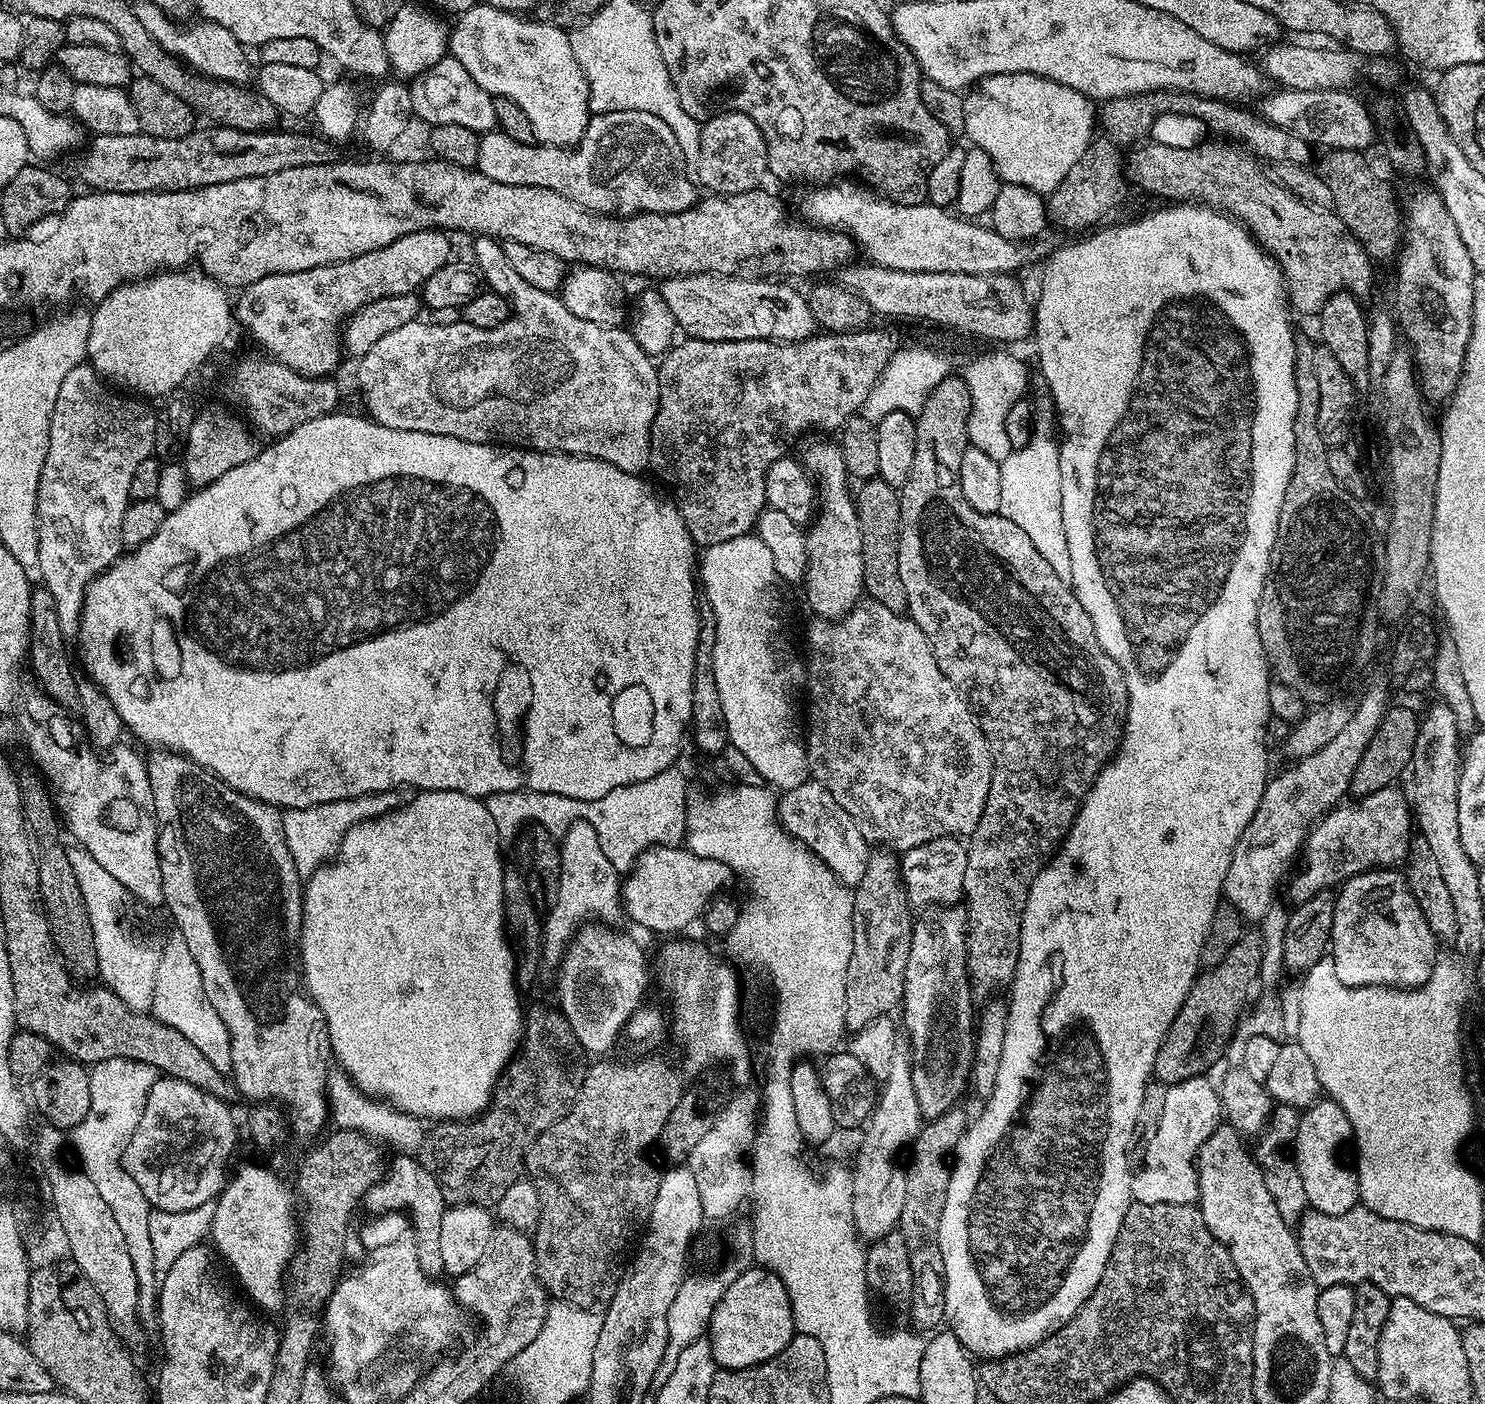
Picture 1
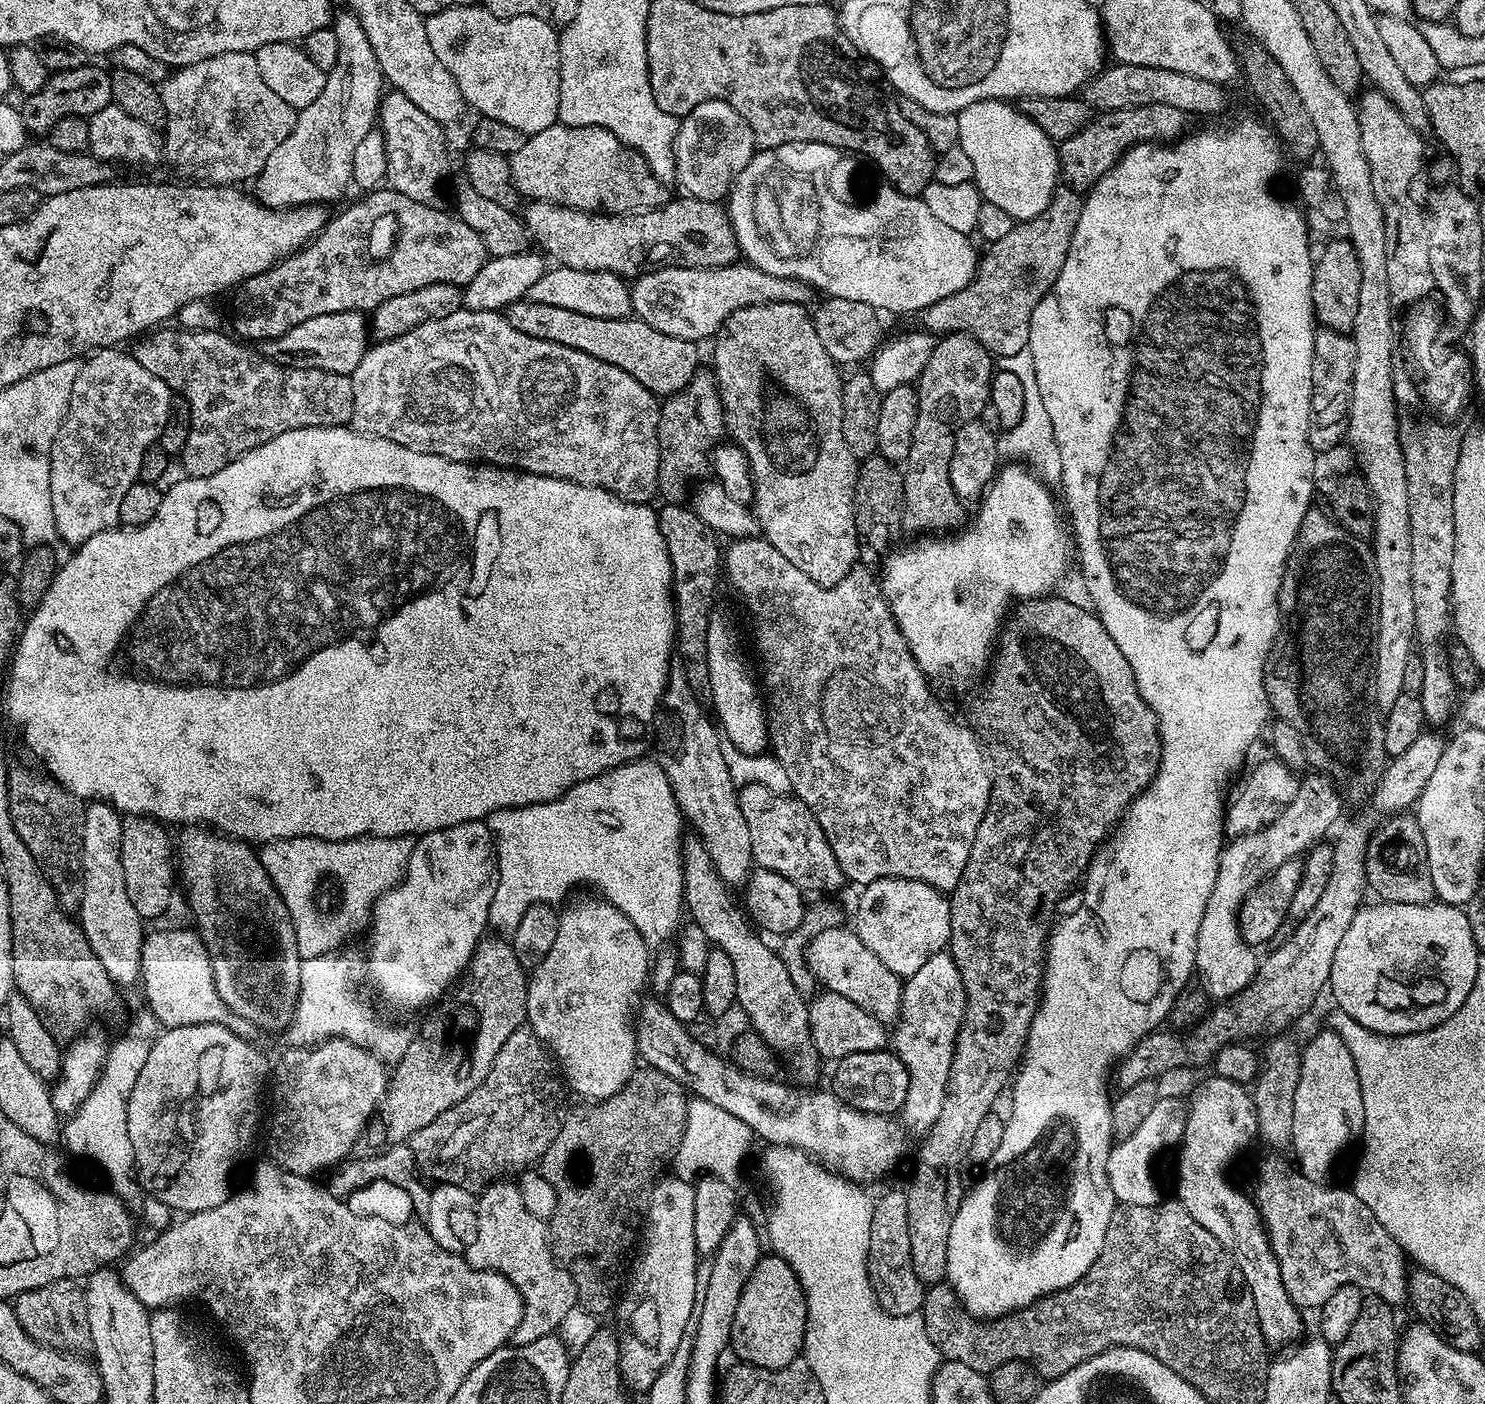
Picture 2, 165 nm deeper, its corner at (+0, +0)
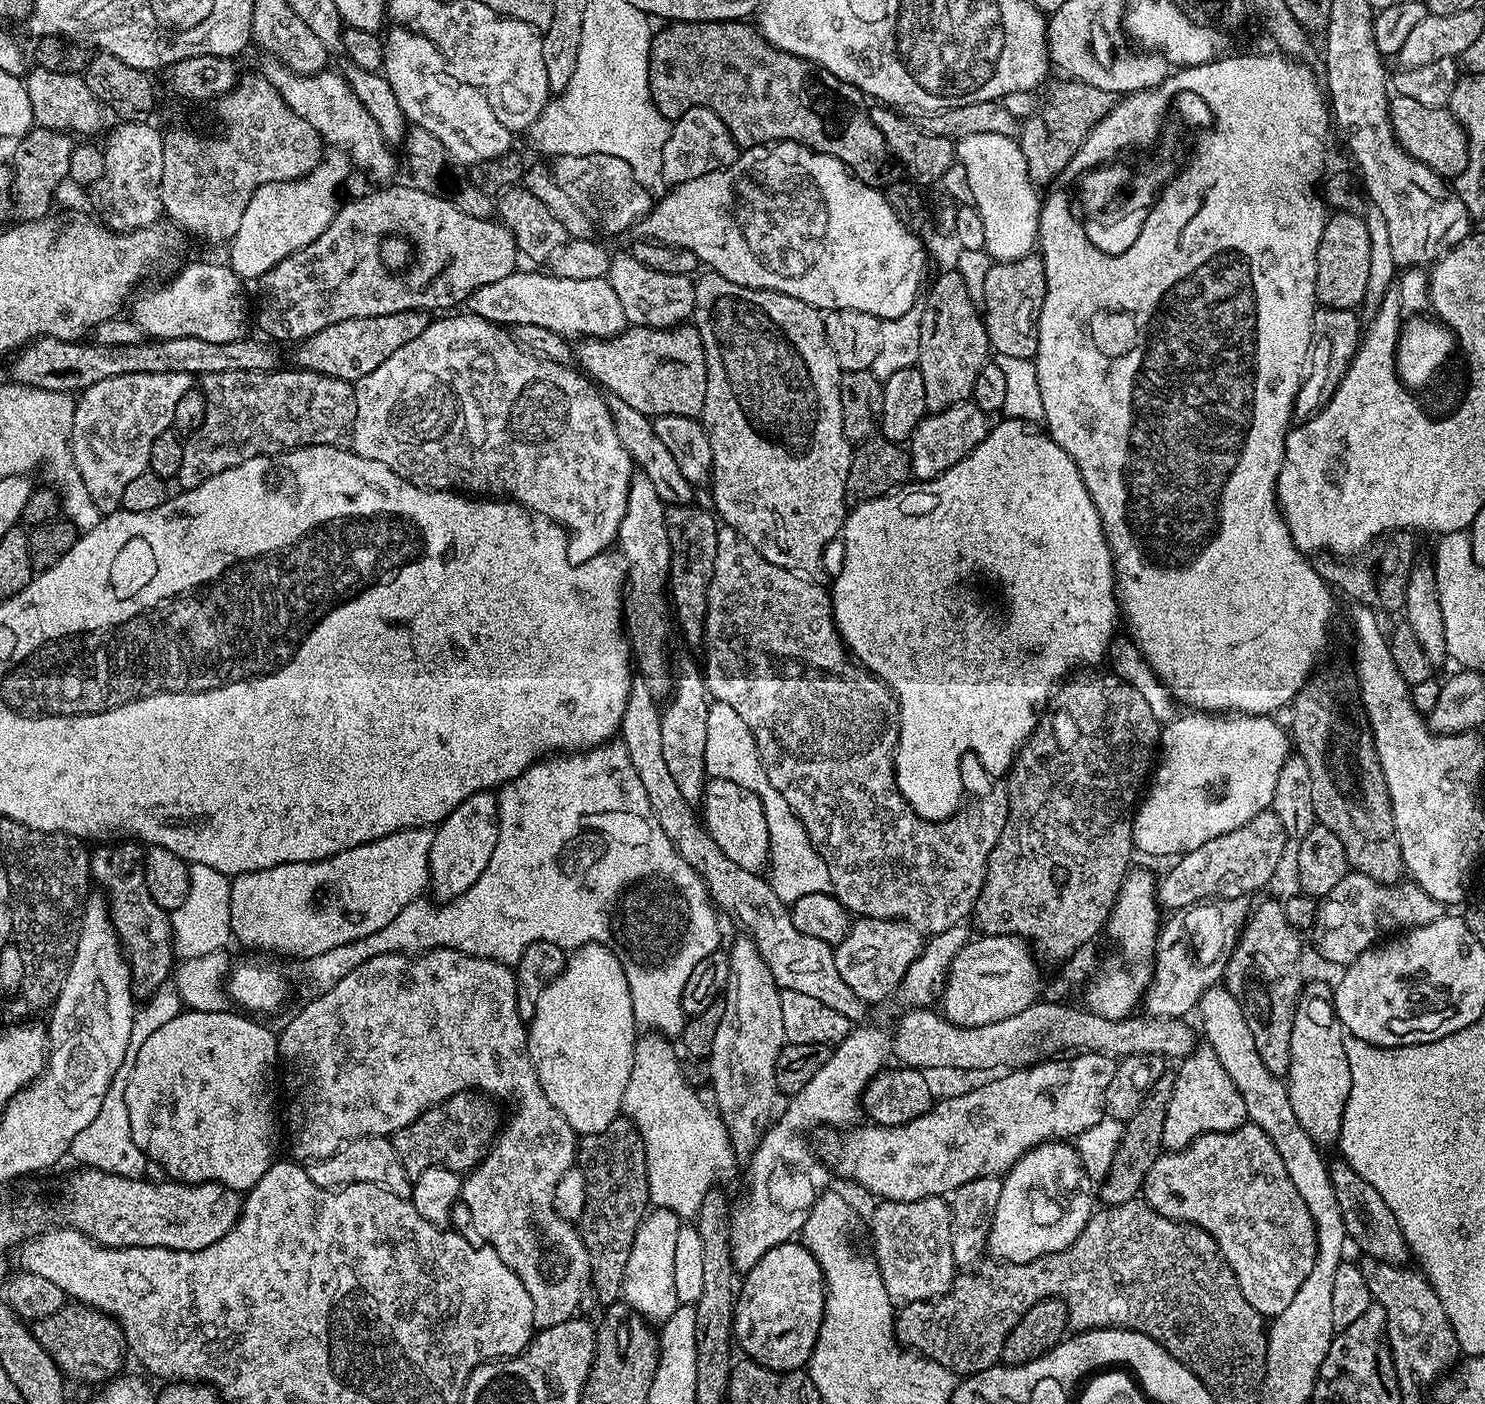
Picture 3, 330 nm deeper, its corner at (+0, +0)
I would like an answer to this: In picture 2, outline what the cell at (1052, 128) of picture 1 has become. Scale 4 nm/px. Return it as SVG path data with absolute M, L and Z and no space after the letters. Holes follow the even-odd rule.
M979 100L955 113L960 147L974 166L974 183L985 201L1004 210L1014 222L1038 218L1052 201L1061 175L1057 145L1015 103Z

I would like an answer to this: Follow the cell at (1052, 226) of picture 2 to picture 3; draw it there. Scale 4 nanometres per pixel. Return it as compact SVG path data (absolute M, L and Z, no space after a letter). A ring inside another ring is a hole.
M1039 255L1023 256L1009 264L993 263L985 280L982 315L991 351L996 356L1027 360L1035 357L1038 350L1038 322L1047 289L1044 261Z

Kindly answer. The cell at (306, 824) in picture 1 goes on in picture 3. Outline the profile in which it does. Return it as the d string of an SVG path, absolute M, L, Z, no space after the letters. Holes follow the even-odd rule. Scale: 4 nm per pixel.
M431 827L407 828L324 860L279 864L231 877L230 926L235 943L311 958L382 930L405 906L425 895L435 837Z

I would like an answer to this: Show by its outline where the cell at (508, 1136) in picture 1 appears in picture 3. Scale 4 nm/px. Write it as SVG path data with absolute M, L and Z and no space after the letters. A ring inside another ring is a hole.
M455 1092L450 1099L425 1107L417 1115L421 1116L405 1128L397 1127L391 1141L406 1174L414 1178L427 1168L445 1168L461 1174L471 1172L484 1159L498 1128L498 1120L496 1124L487 1103L491 1104L483 1095Z

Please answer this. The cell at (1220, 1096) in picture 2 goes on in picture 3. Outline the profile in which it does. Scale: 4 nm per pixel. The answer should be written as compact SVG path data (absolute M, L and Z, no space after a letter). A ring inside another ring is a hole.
M1196 1046L1188 1056L1179 1061L1176 1080L1171 1081L1170 1106L1166 1110L1166 1126L1162 1126L1164 1148L1185 1148L1194 1138L1211 1132L1229 1132L1241 1128L1248 1120L1246 1102L1238 1094L1238 1086L1230 1082L1230 1074L1218 1062L1218 1054L1207 1046Z

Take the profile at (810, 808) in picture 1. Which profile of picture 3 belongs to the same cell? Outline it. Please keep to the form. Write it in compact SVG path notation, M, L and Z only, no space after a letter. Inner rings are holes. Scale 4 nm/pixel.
M713 775L704 785L702 826L708 831L710 838L718 842L718 850L722 850L722 854L726 854L726 858L730 858L734 866L742 866L742 870L759 873L760 867L763 864L765 867L770 860L770 834L759 795L745 785L734 782L727 775L715 776Z

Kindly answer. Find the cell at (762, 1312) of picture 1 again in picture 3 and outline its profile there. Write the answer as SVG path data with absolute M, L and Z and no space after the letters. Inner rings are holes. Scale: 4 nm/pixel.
M789 1242L766 1250L754 1267L743 1273L732 1334L747 1359L775 1372L794 1372L812 1359L823 1317L824 1272L803 1243Z

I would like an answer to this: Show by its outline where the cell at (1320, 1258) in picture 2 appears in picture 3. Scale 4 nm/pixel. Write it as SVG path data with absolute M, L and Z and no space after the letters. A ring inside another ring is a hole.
M1245 1122L1241 1128L1235 1128L1229 1132L1202 1134L1198 1138L1194 1138L1194 1142L1190 1142L1185 1148L1165 1151L1154 1162L1154 1166L1150 1166L1150 1170L1146 1174L1142 1199L1145 1204L1150 1205L1154 1211L1166 1218L1207 1230L1214 1238L1216 1249L1223 1256L1224 1263L1234 1274L1234 1278L1238 1282L1238 1290L1242 1290L1242 1298L1246 1298L1246 1302L1250 1302L1250 1306L1254 1306L1254 1310L1258 1310L1258 1314L1262 1317L1274 1318L1278 1314L1282 1314L1282 1310L1286 1310L1286 1306L1290 1306L1294 1294L1298 1294L1298 1286L1302 1286L1306 1274L1310 1274L1310 1270L1314 1267L1314 1258L1316 1257L1314 1218L1310 1218L1310 1210L1306 1208L1306 1202L1302 1202L1302 1194L1298 1194L1294 1182L1290 1182L1290 1174L1286 1174L1286 1162L1282 1162L1282 1158L1278 1158L1278 1150L1274 1150L1274 1142L1270 1142L1267 1134L1254 1123Z

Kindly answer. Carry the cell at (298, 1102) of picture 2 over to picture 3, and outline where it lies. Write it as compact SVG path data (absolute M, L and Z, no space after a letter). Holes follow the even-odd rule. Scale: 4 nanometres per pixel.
M431 948L429 952L421 952L419 954L405 954L402 952L395 952L394 954L380 954L369 960L364 960L362 966L358 966L354 970L350 970L350 974L346 974L346 978L342 978L332 988L323 989L284 1029L279 1029L278 1032L278 1060L282 1065L282 1088L288 1091L288 1128L286 1124L286 1132L292 1135L292 1152L291 1155L295 1157L297 1161L308 1162L313 1160L325 1160L330 1158L330 1154L334 1154L339 1148L343 1148L345 1144L349 1144L352 1140L357 1140L359 1136L387 1136L391 1137L394 1132L394 1123L392 1124L392 1108L416 1108L415 1110L423 1109L425 1106L431 1106L433 1104L440 1104L444 1100L450 1099L455 1092L467 1092L469 1090L475 1090L477 1093L483 1094L485 1097L493 1098L497 1096L500 1100L505 1100L508 1104L513 1104L516 1109L512 1112L512 1117L508 1121L503 1121L502 1127L495 1133L494 1139L485 1154L484 1159L467 1173L462 1180L462 1204L468 1207L468 1216L472 1219L472 1224L476 1227L476 1232L481 1236L483 1243L489 1248L493 1248L498 1254L498 1258L502 1258L502 1262L506 1262L506 1266L510 1266L510 1270L514 1270L518 1274L518 1278L526 1286L526 1294L530 1294L530 1302L534 1302L534 1322L536 1328L549 1328L550 1326L558 1326L558 1322L566 1322L573 1319L577 1315L576 1307L584 1300L584 1291L587 1293L590 1288L590 1281L592 1279L592 1267L590 1266L590 1254L586 1250L586 1246L582 1242L579 1231L569 1221L563 1220L560 1215L554 1210L554 1186L558 1186L558 1178L562 1178L562 1174L566 1170L570 1170L578 1160L578 1135L570 1126L570 1123L566 1122L566 1118L562 1116L550 1104L550 1099L546 1098L546 1094L543 1093L542 1086L539 1084L538 1074L535 1073L535 1068L531 1064L530 1054L527 1050L528 1044L528 1029L526 1027L526 1021L518 1014L518 1002L516 1001L516 973L507 964L500 964L496 960L490 958L482 958L481 956L471 956L465 952L459 952L453 948Z

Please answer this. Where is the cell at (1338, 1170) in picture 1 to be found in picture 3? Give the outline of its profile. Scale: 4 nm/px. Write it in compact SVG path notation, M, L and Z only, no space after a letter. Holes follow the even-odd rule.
M1320 980L1309 984L1307 981L1301 987L1294 1010L1286 1083L1290 1106L1294 1106L1298 1122L1302 1122L1302 1130L1321 1146L1339 1141L1346 1098L1350 1098L1350 1062L1346 1062L1345 1035L1346 1029L1336 1016L1333 985Z

